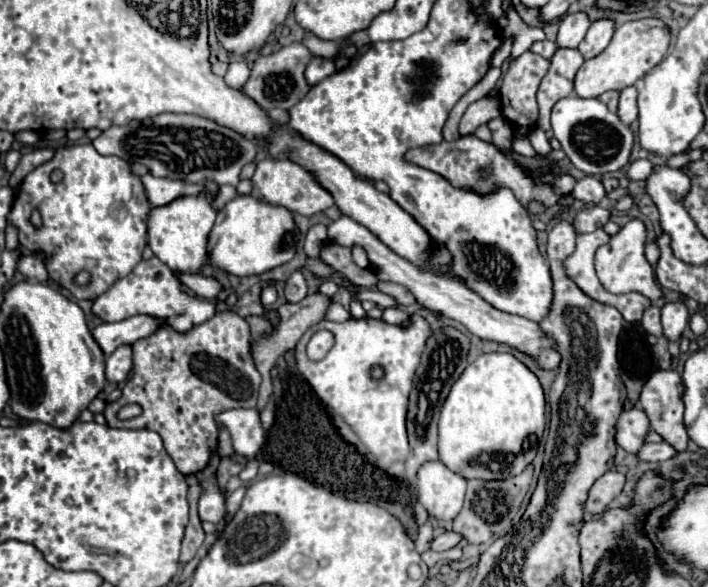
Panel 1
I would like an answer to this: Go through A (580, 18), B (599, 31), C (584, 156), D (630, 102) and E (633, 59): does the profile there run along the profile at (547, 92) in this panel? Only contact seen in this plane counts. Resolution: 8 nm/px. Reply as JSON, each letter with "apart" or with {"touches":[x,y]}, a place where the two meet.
{"A":{"touches":[567,46]},"B":{"touches":[581,53]},"C":{"touches":[551,109]},"D":"apart","E":{"touches":[575,75]}}

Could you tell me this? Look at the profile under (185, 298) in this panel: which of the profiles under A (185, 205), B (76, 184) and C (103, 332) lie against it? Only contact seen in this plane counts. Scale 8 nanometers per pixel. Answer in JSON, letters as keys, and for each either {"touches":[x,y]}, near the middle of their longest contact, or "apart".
{"A":{"touches":[166,264]},"B":{"touches":[115,282]},"C":{"touches":[134,316]}}

